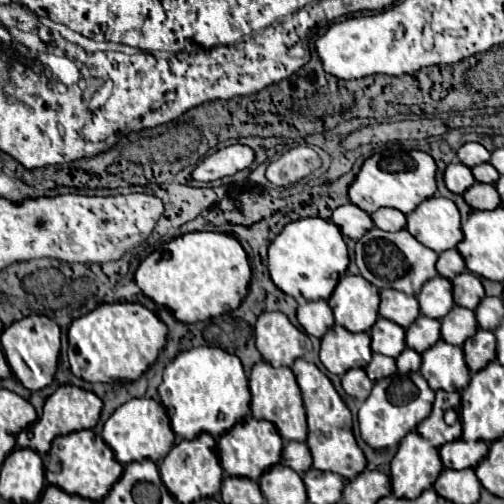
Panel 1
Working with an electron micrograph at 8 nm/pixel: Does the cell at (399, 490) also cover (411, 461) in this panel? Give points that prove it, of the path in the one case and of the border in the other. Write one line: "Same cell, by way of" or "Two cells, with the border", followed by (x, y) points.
Same cell, by way of (404, 485)

